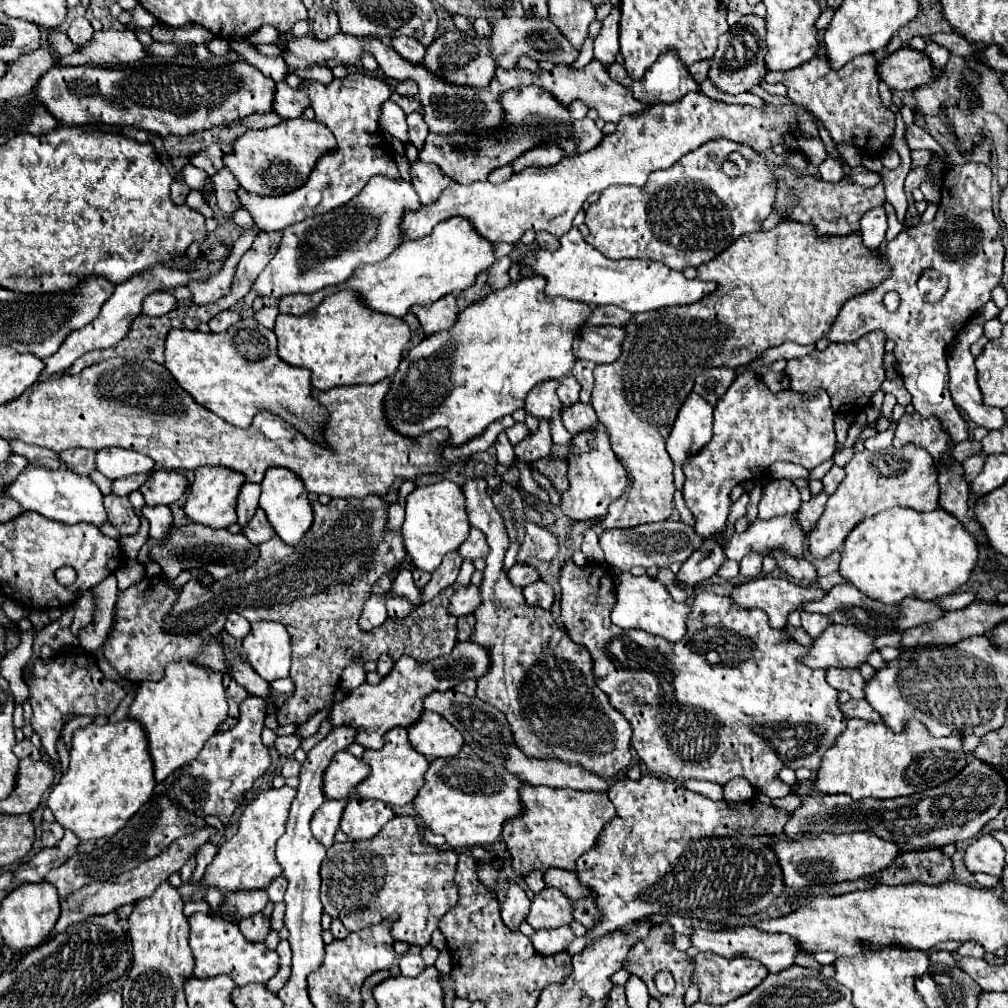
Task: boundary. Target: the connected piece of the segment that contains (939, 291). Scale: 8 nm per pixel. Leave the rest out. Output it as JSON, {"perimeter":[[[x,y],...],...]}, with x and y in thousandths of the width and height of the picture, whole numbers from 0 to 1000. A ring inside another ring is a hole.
{"perimeter":[[[968,161],[943,164],[936,176],[940,185],[935,185],[929,216],[921,222],[913,220],[911,224],[897,226],[879,242],[877,260],[885,264],[885,274],[871,286],[841,298],[829,315],[821,337],[849,339],[855,331],[875,327],[889,339],[887,353],[899,387],[905,391],[907,407],[915,415],[931,415],[937,429],[942,433],[942,440],[950,440],[960,435],[960,425],[940,387],[938,345],[966,310],[982,298],[982,290],[992,282],[996,244],[992,222],[984,210],[982,167]],[[938,274],[942,274],[942,284]],[[881,288],[893,292],[889,310],[881,310],[875,302]]]}

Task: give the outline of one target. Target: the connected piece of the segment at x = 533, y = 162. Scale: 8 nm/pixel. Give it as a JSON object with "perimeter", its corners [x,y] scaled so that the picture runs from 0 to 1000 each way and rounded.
{"perimeter":[[[544,143],[544,145],[534,145],[524,151],[520,151],[512,161],[508,161],[510,171],[516,171],[526,165],[548,165],[560,157],[560,151],[556,151],[556,145]]]}

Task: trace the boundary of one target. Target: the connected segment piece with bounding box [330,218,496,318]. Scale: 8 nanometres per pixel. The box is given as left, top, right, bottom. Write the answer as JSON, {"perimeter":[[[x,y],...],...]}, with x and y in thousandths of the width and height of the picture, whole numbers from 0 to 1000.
{"perimeter":[[[444,216],[423,236],[403,238],[383,258],[357,264],[345,280],[327,288],[349,286],[369,308],[399,315],[409,302],[427,302],[442,292],[452,294],[454,290],[464,288],[472,280],[472,274],[484,268],[490,260],[490,242],[472,232],[464,216]]]}

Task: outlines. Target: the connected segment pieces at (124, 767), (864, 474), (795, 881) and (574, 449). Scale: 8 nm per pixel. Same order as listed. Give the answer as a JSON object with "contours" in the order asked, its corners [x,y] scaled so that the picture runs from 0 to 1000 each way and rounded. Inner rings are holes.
{"contours":[[[[133,712],[119,714],[115,718],[87,718],[85,722],[77,722],[71,730],[71,744],[69,744],[69,760],[65,768],[60,772],[60,776],[52,782],[48,790],[48,802],[54,806],[56,815],[71,823],[81,835],[93,833],[93,831],[103,831],[103,829],[113,829],[119,821],[125,819],[127,812],[131,812],[143,796],[151,790],[153,782],[153,762],[151,762],[151,750],[147,744],[147,732],[145,724],[141,718]]],[[[895,442],[871,448],[857,446],[845,452],[845,456],[839,460],[839,474],[821,494],[817,510],[802,532],[806,552],[819,554],[827,546],[833,546],[841,528],[851,518],[887,502],[899,502],[911,508],[923,508],[931,504],[929,462],[923,450],[913,442]]],[[[845,825],[845,827],[800,827],[798,831],[792,833],[764,833],[764,841],[770,845],[776,865],[778,865],[778,875],[784,881],[800,881],[800,879],[810,879],[810,877],[829,877],[829,875],[839,875],[839,873],[851,873],[851,871],[861,871],[877,861],[885,859],[891,847],[895,847],[895,841],[887,835],[879,835],[871,831],[865,825]]],[[[593,419],[591,427],[581,427],[567,433],[562,458],[563,458],[565,484],[563,490],[558,490],[556,506],[563,514],[575,518],[589,516],[589,514],[597,516],[603,510],[605,498],[615,494],[615,490],[619,490],[619,486],[623,484],[623,470],[605,444],[605,435],[603,429],[599,427],[599,421]]]]}

